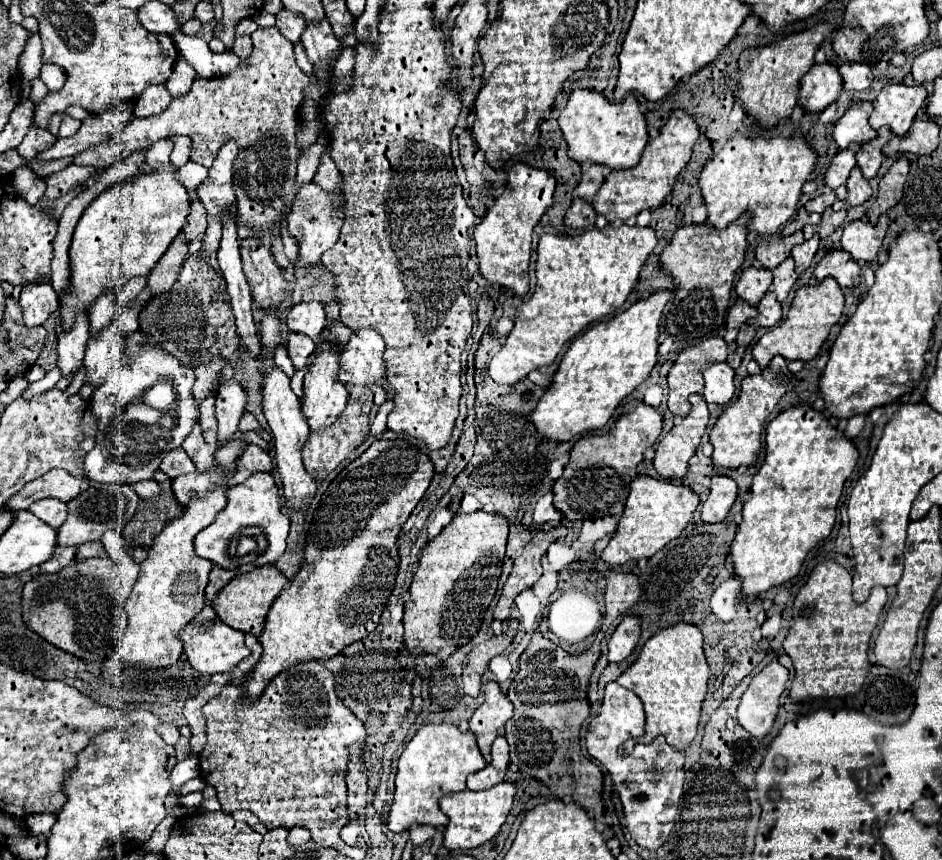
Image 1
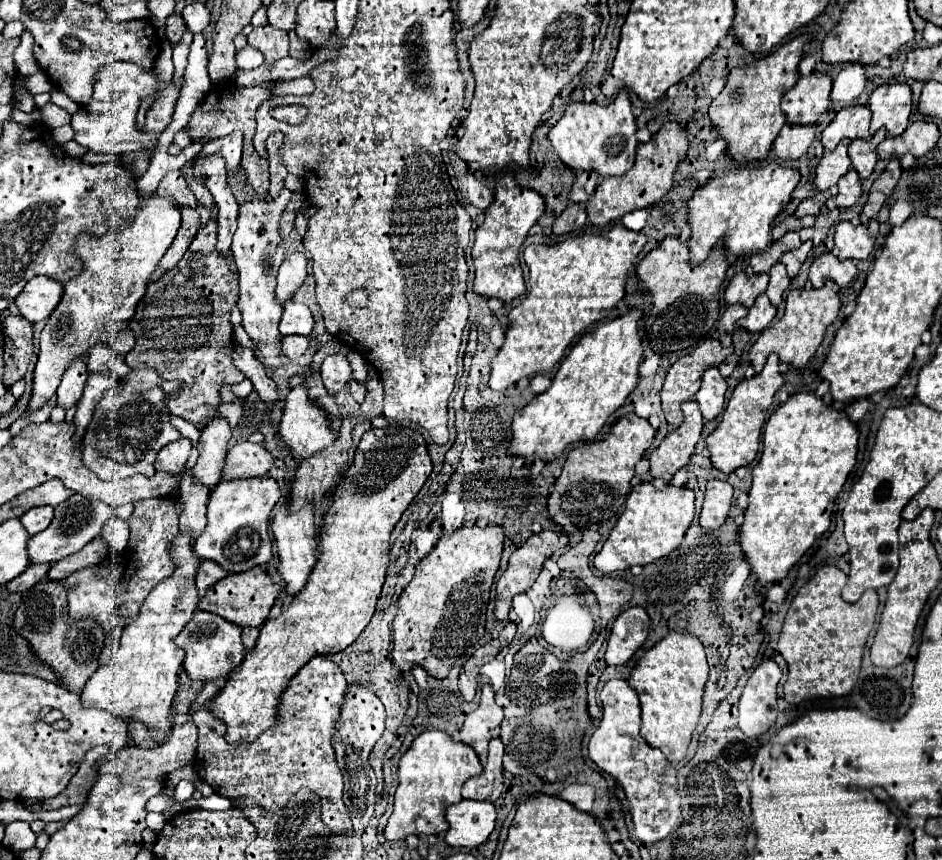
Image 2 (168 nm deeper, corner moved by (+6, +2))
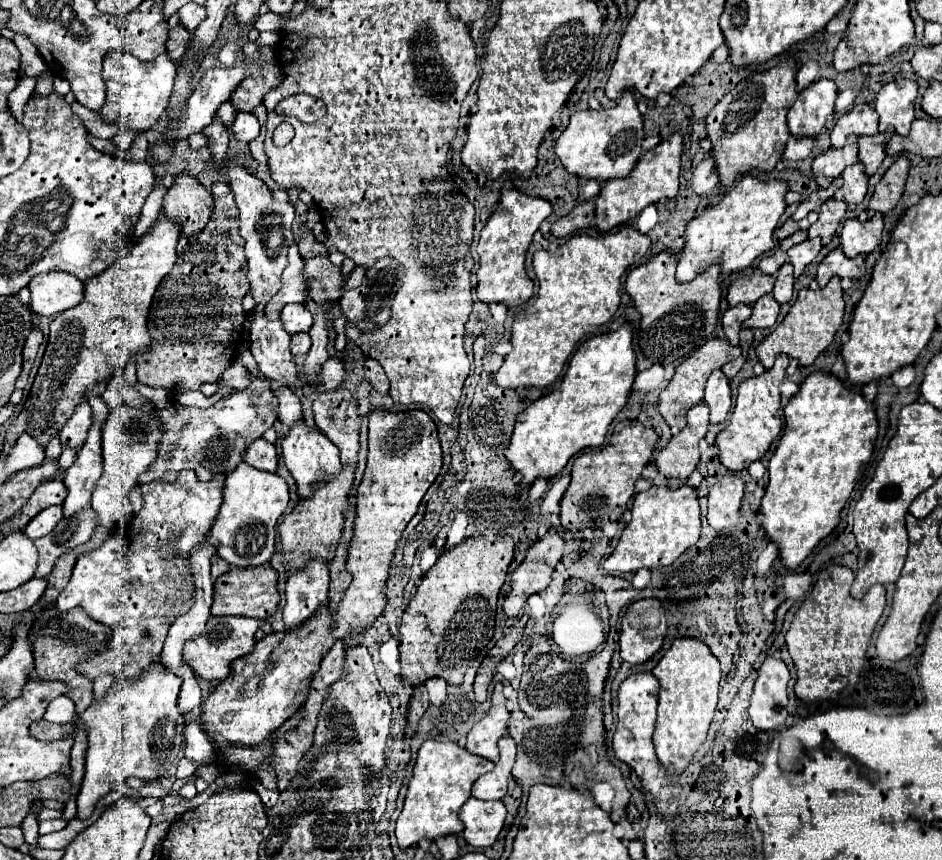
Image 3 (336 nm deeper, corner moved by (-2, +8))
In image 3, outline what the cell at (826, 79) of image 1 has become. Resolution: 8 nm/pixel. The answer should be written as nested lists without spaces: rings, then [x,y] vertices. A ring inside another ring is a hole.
[[[817,80],[803,92],[791,106],[787,122],[795,138],[815,138],[833,114],[837,88],[833,80]]]

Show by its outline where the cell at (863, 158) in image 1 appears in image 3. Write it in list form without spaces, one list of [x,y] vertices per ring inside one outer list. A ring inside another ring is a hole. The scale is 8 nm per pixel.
[[[859,136],[859,162],[867,176],[873,176],[885,158],[885,136]]]

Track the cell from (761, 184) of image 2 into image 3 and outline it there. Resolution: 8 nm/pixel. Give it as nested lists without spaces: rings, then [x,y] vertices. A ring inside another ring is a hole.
[[[745,176],[735,182],[733,190],[723,196],[717,206],[703,210],[701,216],[695,216],[685,230],[685,248],[679,254],[677,262],[677,282],[689,282],[711,264],[721,266],[721,274],[741,272],[751,266],[751,262],[777,248],[773,232],[779,224],[779,218],[785,210],[787,184],[781,180],[763,182],[753,176]]]

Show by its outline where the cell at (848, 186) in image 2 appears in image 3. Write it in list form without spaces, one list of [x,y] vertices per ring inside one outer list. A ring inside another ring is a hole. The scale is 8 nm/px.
[[[853,164],[849,168],[845,168],[843,172],[843,200],[847,204],[859,204],[863,202],[865,194],[867,194],[867,176],[863,172],[861,164]]]

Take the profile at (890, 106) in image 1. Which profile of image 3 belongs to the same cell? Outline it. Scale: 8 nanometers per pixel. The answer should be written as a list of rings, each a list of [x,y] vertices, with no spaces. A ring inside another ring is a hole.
[[[893,80],[889,84],[885,84],[875,98],[875,110],[879,114],[879,132],[885,132],[889,126],[895,128],[897,134],[907,136],[911,122],[913,122],[913,102],[917,96],[917,82],[913,80]]]

